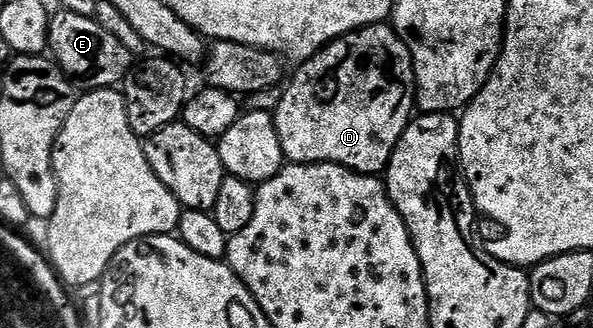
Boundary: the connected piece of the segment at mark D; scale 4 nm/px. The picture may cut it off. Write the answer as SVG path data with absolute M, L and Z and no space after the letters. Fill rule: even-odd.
M391 23L371 24L347 32L328 45L315 57L314 64L332 69L321 76L308 72L301 80L289 83L284 88L281 104L274 111L285 157L294 164L341 164L367 176L383 173L416 108L416 65L406 42Z

